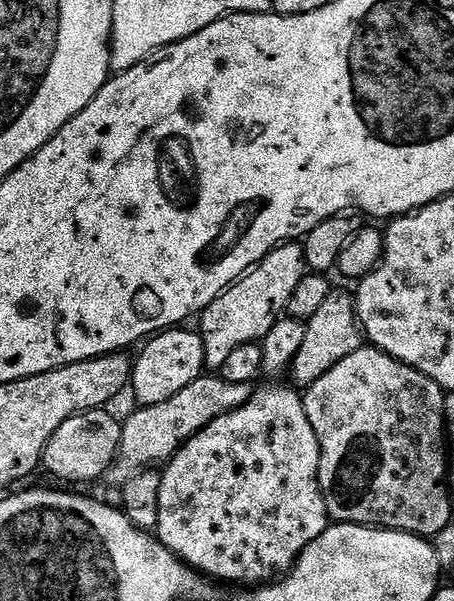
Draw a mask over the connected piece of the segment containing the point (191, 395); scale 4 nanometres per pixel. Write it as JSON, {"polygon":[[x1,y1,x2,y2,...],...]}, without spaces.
{"polygon":[[218,374,200,376,186,390,178,390,174,398,158,402,158,406,140,406,123,421,120,430,120,448,116,451,116,461,108,469,107,479,112,479,116,486,122,486,127,480,153,466,167,465,179,448,194,434,198,434,214,418,222,418,230,410,238,410,250,402,254,388,246,382,226,382]]}

